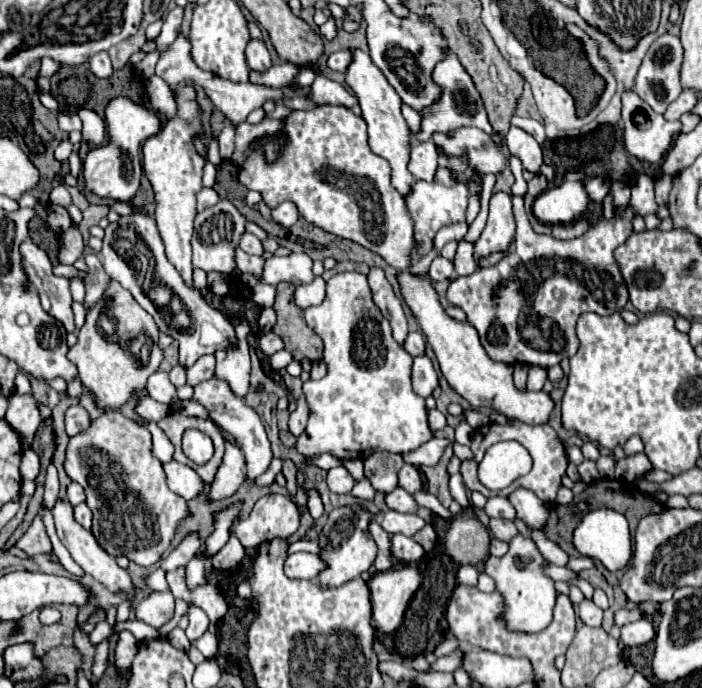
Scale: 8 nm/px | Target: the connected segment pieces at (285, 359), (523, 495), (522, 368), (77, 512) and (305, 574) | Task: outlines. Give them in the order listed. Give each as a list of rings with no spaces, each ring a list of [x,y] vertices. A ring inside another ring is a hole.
[[[282,349],[282,351],[278,351],[276,355],[270,357],[270,365],[272,365],[276,371],[278,371],[278,369],[284,369],[290,361],[292,361],[292,355],[290,355],[286,349]]]
[[[519,488],[509,496],[518,519],[522,519],[530,529],[540,529],[548,519],[548,505],[540,503],[536,495],[525,488]]]
[[[516,365],[514,367],[514,383],[520,391],[526,391],[526,375],[528,375],[528,367],[526,365]]]
[[[86,503],[76,505],[76,507],[74,507],[74,519],[76,519],[82,527],[90,529],[90,523],[92,523],[92,511],[90,511],[90,507],[88,507]]]
[[[292,553],[286,559],[284,571],[294,579],[318,579],[320,571],[326,569],[326,563],[312,553]]]

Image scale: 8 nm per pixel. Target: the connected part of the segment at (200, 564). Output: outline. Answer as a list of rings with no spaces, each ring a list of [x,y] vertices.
[[[198,553],[188,565],[186,565],[186,575],[188,575],[188,585],[196,587],[200,583],[206,583],[204,575],[208,571],[208,567],[212,567],[212,561],[208,557],[204,557],[202,553]]]

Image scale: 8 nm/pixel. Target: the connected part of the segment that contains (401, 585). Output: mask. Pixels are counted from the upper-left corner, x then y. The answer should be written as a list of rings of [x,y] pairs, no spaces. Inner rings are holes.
[[[400,565],[396,569],[372,575],[368,585],[372,593],[372,617],[378,631],[396,631],[412,595],[420,587],[420,581],[420,571],[412,565]]]

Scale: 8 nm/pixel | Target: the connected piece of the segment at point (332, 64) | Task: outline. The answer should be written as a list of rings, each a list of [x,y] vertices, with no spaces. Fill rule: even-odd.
[[[350,49],[332,53],[332,55],[328,57],[328,67],[334,69],[334,71],[346,71],[350,63],[352,63],[352,51],[350,51]]]

